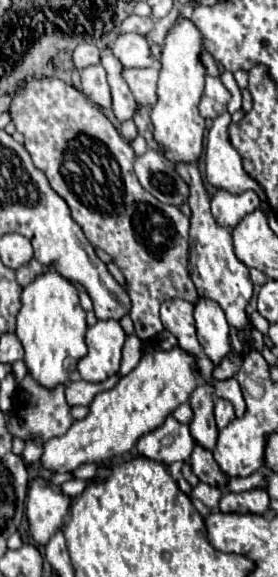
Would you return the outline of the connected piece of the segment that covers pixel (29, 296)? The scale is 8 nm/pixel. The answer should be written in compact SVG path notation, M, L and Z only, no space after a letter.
M54 266L30 282L20 296L20 312L16 318L16 336L24 346L24 362L28 372L46 388L64 384L72 378L74 364L86 354L86 312L80 306L78 288L66 280Z

